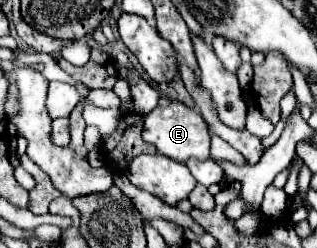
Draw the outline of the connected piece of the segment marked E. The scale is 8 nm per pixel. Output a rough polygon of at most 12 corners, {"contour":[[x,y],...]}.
{"contour":[[181,102],[145,116],[143,138],[179,162],[209,158],[205,120]]}

